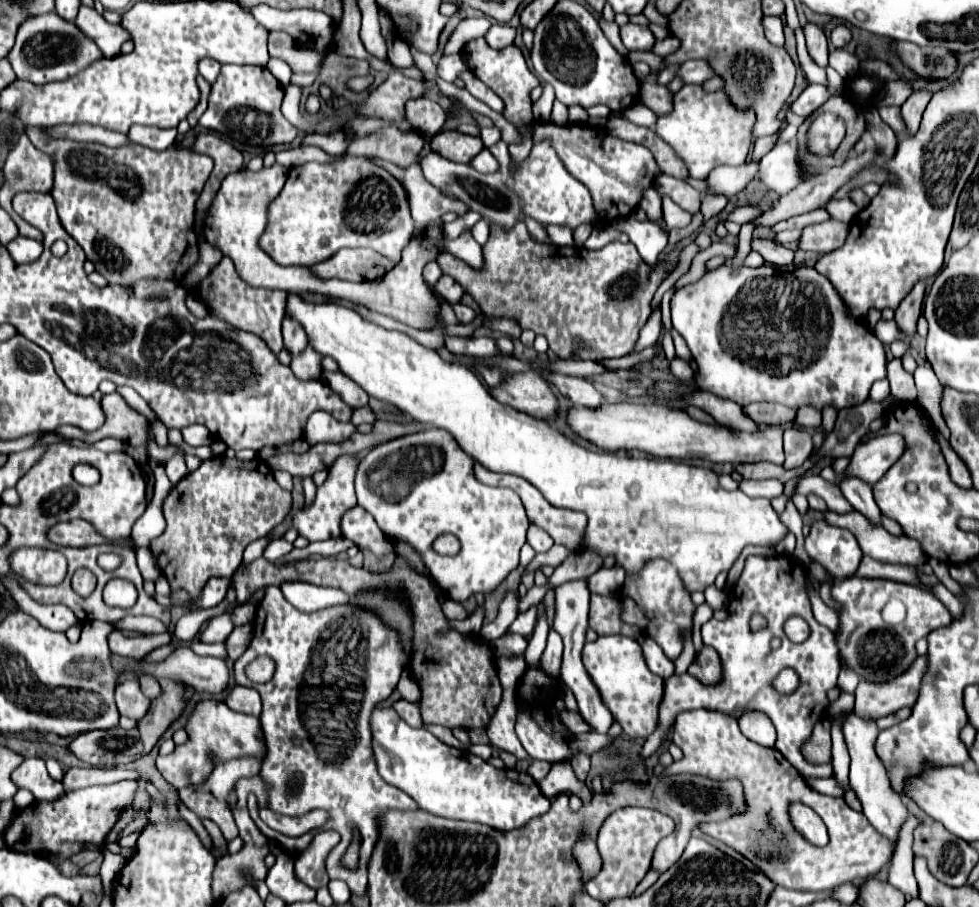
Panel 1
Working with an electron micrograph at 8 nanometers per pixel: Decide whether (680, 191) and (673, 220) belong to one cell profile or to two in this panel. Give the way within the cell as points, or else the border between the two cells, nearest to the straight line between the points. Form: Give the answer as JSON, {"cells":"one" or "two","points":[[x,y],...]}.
{"cells":"two","points":[[662,196],[671,196],[671,199],[674,199],[677,205],[694,214]]}

